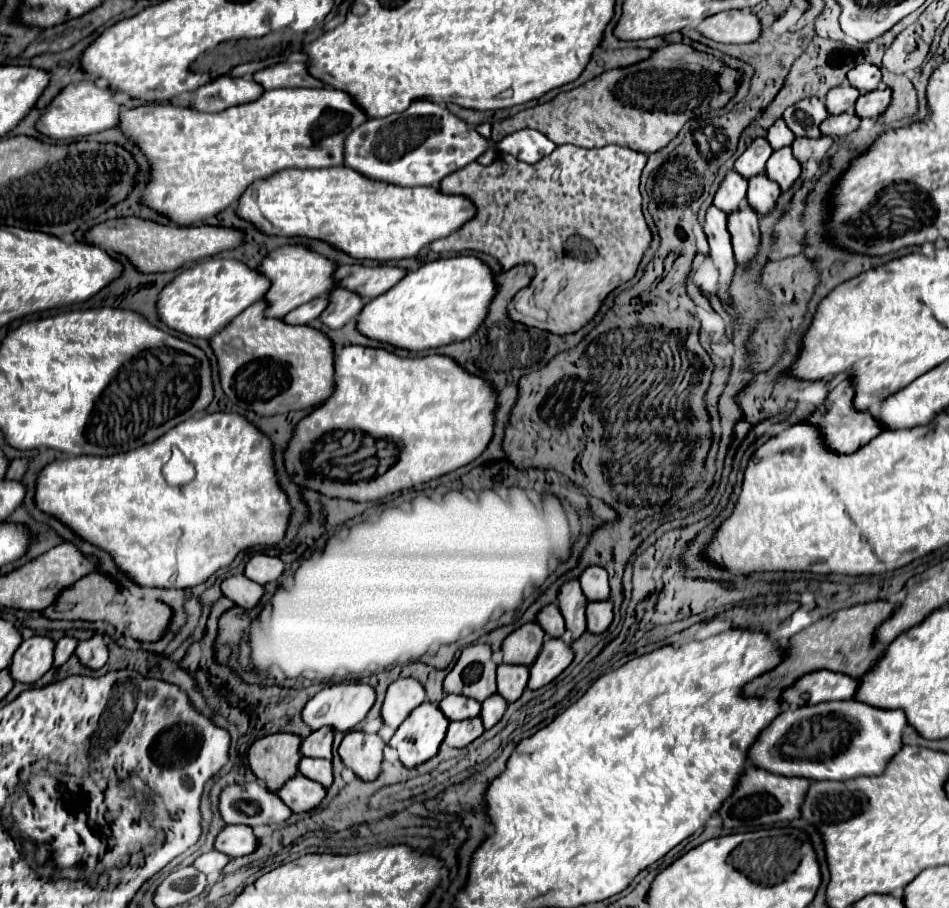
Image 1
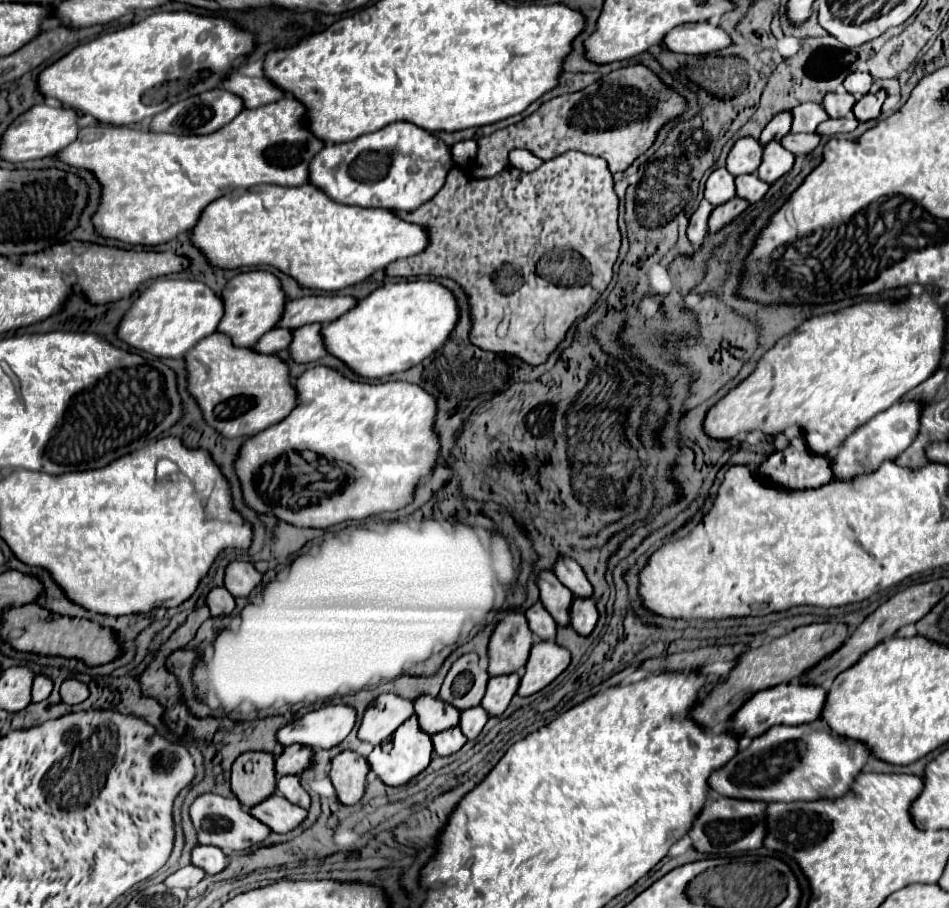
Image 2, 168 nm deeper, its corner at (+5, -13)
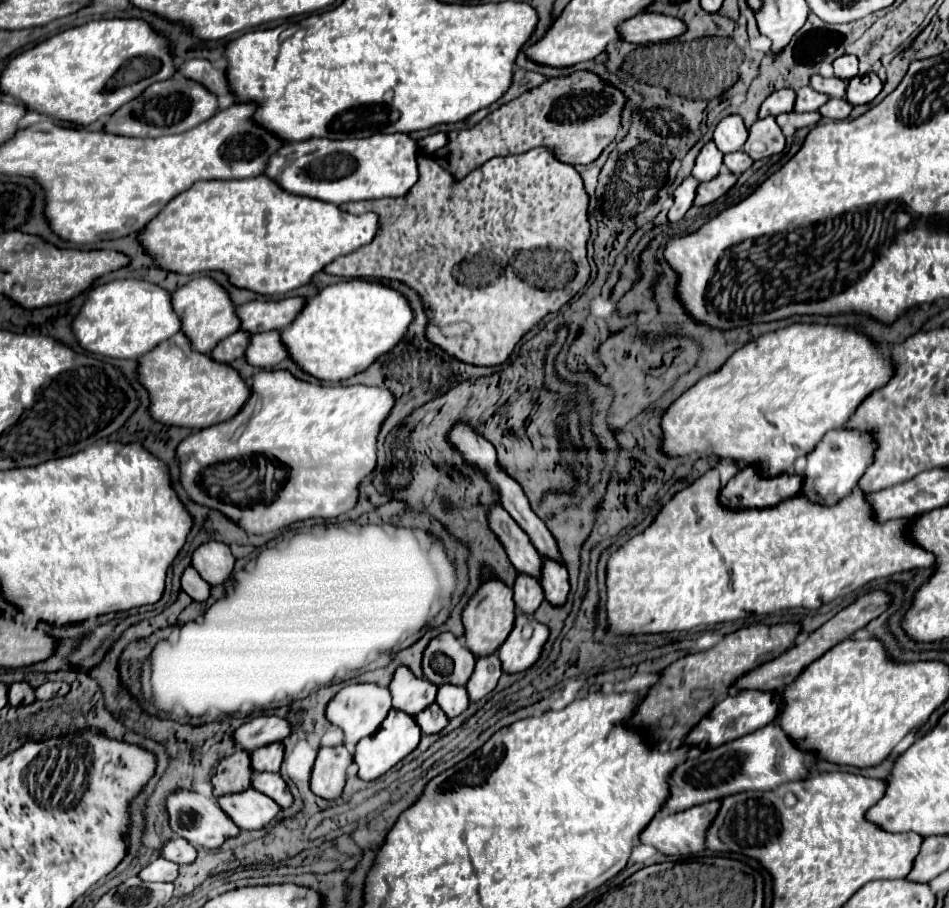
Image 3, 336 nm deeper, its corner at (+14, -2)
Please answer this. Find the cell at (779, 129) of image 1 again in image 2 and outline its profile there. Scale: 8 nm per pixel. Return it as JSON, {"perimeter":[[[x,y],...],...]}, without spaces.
{"perimeter":[[[783,111],[763,129],[759,143],[765,145],[765,143],[771,143],[771,141],[781,141],[789,133],[789,127],[791,127],[791,113]]]}

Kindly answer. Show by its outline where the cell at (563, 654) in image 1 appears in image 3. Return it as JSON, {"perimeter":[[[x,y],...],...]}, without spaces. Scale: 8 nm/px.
{"perimeter":[[[518,612],[512,632],[498,648],[502,670],[514,674],[530,668],[540,658],[546,640],[548,640],[548,628],[536,622],[534,618],[528,618]]]}

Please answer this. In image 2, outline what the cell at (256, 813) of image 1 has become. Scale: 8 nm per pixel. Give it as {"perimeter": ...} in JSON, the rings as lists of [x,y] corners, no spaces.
{"perimeter":[[[215,793],[201,795],[193,801],[191,821],[197,829],[201,845],[215,845],[215,847],[221,847],[227,853],[249,849],[249,847],[261,843],[265,837],[271,835],[271,829],[265,823],[261,823],[259,819],[255,819],[253,815],[249,815],[249,811],[239,803],[237,797],[227,799],[227,797],[215,795]]]}

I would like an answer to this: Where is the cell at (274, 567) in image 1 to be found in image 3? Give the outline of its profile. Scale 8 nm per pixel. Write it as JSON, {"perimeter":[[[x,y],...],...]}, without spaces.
{"perimeter":[[[210,540],[194,550],[192,566],[208,584],[222,584],[234,570],[234,556],[226,544]]]}

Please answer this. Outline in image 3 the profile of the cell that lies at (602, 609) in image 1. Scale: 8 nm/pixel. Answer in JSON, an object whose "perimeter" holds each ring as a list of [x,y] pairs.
{"perimeter":[[[542,558],[542,570],[540,570],[540,584],[544,588],[544,596],[550,604],[564,604],[570,584],[568,584],[568,572],[562,562],[552,558]]]}

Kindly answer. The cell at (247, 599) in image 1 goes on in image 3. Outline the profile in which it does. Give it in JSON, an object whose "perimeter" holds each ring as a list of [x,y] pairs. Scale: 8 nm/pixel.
{"perimeter":[[[188,566],[180,578],[182,590],[196,602],[204,602],[210,596],[210,584],[206,584],[192,566]]]}

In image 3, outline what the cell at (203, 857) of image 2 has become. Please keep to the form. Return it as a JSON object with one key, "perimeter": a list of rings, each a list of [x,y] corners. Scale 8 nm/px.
{"perimeter":[[[174,836],[174,838],[170,838],[170,840],[166,840],[166,842],[162,844],[160,856],[182,866],[182,864],[190,864],[190,862],[196,858],[196,850],[194,850],[194,846],[190,846],[186,840]]]}

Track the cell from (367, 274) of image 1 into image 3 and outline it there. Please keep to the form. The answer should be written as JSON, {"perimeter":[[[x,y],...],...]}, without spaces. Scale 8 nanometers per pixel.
{"perimeter":[[[284,298],[278,302],[248,302],[236,308],[236,316],[240,320],[240,330],[250,336],[270,330],[284,330],[294,316],[302,310],[304,298]]]}

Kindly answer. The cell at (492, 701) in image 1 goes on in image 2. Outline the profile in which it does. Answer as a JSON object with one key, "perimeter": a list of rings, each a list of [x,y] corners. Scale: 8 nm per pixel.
{"perimeter":[[[471,707],[471,711],[461,713],[459,727],[467,739],[477,739],[487,721],[489,721],[489,713],[483,707]]]}

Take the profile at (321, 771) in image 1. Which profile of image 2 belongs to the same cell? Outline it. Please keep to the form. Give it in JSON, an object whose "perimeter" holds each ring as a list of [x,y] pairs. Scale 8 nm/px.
{"perimeter":[[[285,775],[285,777],[281,777],[277,781],[277,793],[283,795],[283,797],[287,797],[291,803],[301,805],[305,809],[309,809],[309,805],[311,805],[311,797],[303,789],[299,775]]]}

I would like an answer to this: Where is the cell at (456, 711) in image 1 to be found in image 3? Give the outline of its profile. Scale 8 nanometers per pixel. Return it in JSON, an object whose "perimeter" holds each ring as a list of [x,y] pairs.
{"perimeter":[[[398,666],[388,684],[388,690],[392,694],[394,708],[416,716],[418,712],[422,712],[422,708],[428,708],[434,702],[436,686],[426,678],[416,678],[410,668]]]}

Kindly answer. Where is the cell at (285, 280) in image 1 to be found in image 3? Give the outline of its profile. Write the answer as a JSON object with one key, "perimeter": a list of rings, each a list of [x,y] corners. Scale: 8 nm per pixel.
{"perimeter":[[[196,278],[172,292],[172,308],[180,318],[180,332],[190,340],[192,348],[202,354],[208,354],[222,338],[240,330],[228,294],[210,278]]]}

